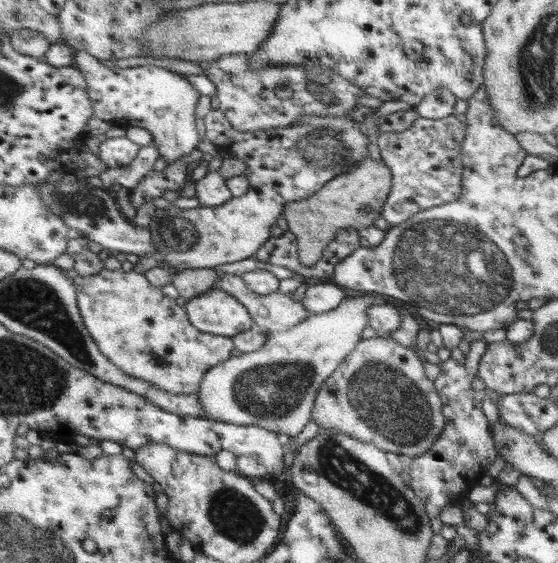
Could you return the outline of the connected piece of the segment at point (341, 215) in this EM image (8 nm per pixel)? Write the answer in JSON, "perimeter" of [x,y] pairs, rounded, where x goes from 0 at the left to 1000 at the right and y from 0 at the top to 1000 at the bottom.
{"perimeter":[[[663,277],[645,293],[634,295],[634,300],[590,321],[559,350],[514,361],[511,389],[520,409],[534,421],[541,464],[550,472],[565,472],[609,409],[627,403],[645,410],[672,401],[670,389],[686,385],[690,361],[704,341],[704,318],[704,300],[692,284],[674,286]]]}

